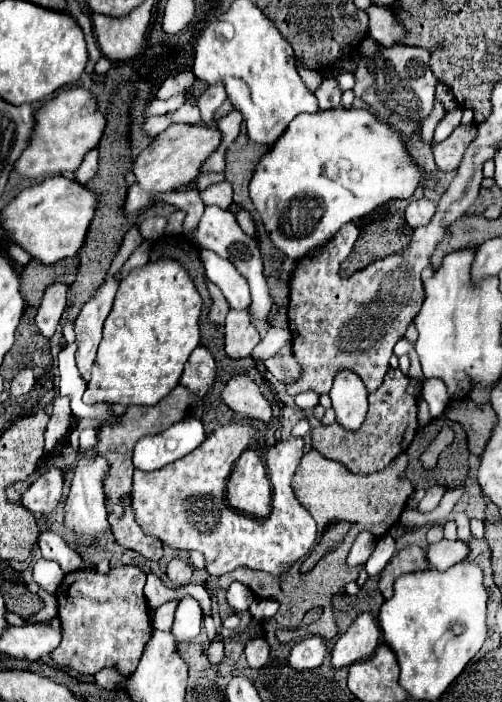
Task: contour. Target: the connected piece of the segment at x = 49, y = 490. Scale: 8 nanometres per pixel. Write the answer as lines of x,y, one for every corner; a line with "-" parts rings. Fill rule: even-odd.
59,468
45,470
23,494
21,504
33,514
51,514
63,496
63,472

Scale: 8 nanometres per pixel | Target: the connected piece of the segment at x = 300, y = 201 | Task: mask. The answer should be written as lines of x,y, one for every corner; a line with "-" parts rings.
337,108
315,114
299,114
279,142
259,160
249,184
249,196
255,210
261,214
263,226
275,248
297,260
305,256
305,252
329,240
343,224
359,220
391,200
411,198
419,184
435,188
435,180
427,178
423,166
419,166
413,158
409,144
401,138
401,134
393,132
389,124
379,122
369,110

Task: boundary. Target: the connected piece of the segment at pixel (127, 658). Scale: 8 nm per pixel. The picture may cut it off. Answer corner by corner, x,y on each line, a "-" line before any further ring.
115,566
107,574
79,568
75,572
67,572
59,590
59,620
63,630
63,640
57,650
51,652
51,658
57,666
65,670
75,670
79,674
97,674
103,668
117,668
123,676
131,676
141,660
143,648
151,638
151,620
147,612
147,600
143,596
147,574
137,566

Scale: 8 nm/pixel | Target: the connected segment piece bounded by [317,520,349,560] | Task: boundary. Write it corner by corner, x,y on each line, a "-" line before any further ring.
345,520
331,524
331,526
325,530
325,534
321,536
321,542
317,544
319,560
321,560
327,552
331,552
333,548
337,548
337,546
343,542
343,538
345,538
347,532
349,532
349,524
347,524

